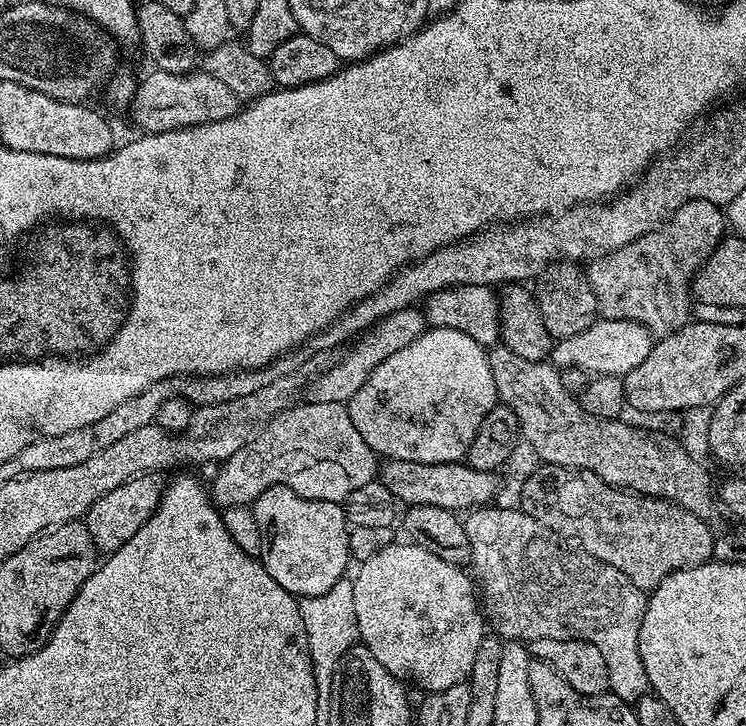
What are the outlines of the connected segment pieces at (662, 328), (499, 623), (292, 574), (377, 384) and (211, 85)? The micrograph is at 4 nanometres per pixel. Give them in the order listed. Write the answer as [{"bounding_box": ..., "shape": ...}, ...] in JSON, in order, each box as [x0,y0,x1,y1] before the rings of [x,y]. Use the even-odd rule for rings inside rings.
[{"bounding_box":[586,200,725,338],"shape":[[[691,200],[659,228],[591,261],[586,271],[599,315],[640,323],[656,338],[686,326],[694,316],[692,282],[725,235],[725,209],[714,202]]]},{"bounding_box":[463,507,646,690],"shape":[[[496,507],[474,508],[463,517],[466,536],[472,543],[470,572],[478,585],[478,596],[487,623],[496,627],[493,628],[495,635],[505,641],[566,638],[590,642],[598,646],[602,659],[606,661],[606,670],[610,670],[610,690],[620,690],[620,686],[612,686],[614,684],[628,686],[632,682],[626,680],[640,680],[640,672],[646,672],[638,650],[638,630],[646,607],[645,589],[634,586],[634,582],[630,582],[626,574],[614,570],[614,566],[573,550],[559,536],[546,530],[542,522],[534,522],[530,514],[515,507]]]},{"bounding_box":[250,484,350,598],"shape":[[[281,484],[270,486],[267,495],[270,498],[255,500],[250,506],[254,518],[262,526],[267,525],[268,516],[272,516],[272,540],[270,536],[267,551],[262,556],[264,568],[272,574],[274,582],[278,582],[278,586],[291,596],[303,598],[326,594],[330,586],[345,579],[347,572],[344,571],[350,561],[350,525],[345,505],[302,498],[302,494]]]},{"bounding_box":[346,327,498,464],"shape":[[[429,327],[418,338],[414,338],[414,342],[410,342],[410,346],[406,346],[405,349],[398,350],[398,354],[392,354],[390,358],[386,358],[386,362],[382,362],[382,366],[378,366],[374,370],[374,374],[370,374],[370,378],[366,378],[362,390],[358,390],[358,394],[354,394],[354,398],[350,398],[346,405],[350,414],[350,422],[354,422],[358,434],[362,434],[366,446],[370,446],[377,457],[405,460],[406,462],[430,462],[431,464],[455,464],[463,461],[467,451],[470,450],[471,443],[474,442],[475,435],[479,432],[483,419],[498,404],[494,374],[491,373],[488,355],[485,345],[474,342],[474,338],[470,338],[470,334],[462,334],[462,330]]]},{"bounding_box":[130,70,242,133],"shape":[[[152,70],[149,73],[144,81],[141,79],[137,83],[136,95],[130,105],[132,120],[140,127],[141,133],[186,130],[190,126],[218,122],[222,118],[232,118],[242,107],[234,90],[229,90],[209,72],[193,70],[186,74],[166,74]]]}]

